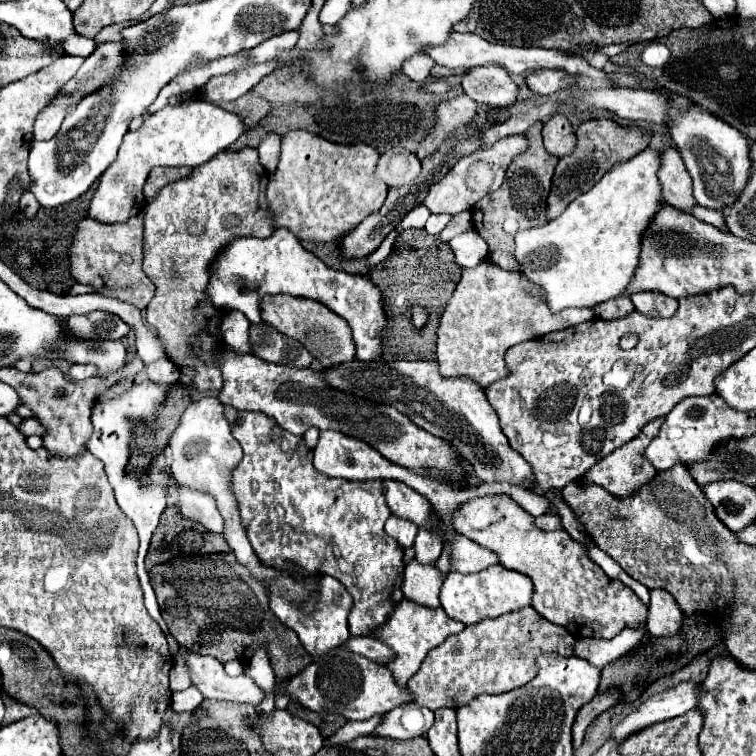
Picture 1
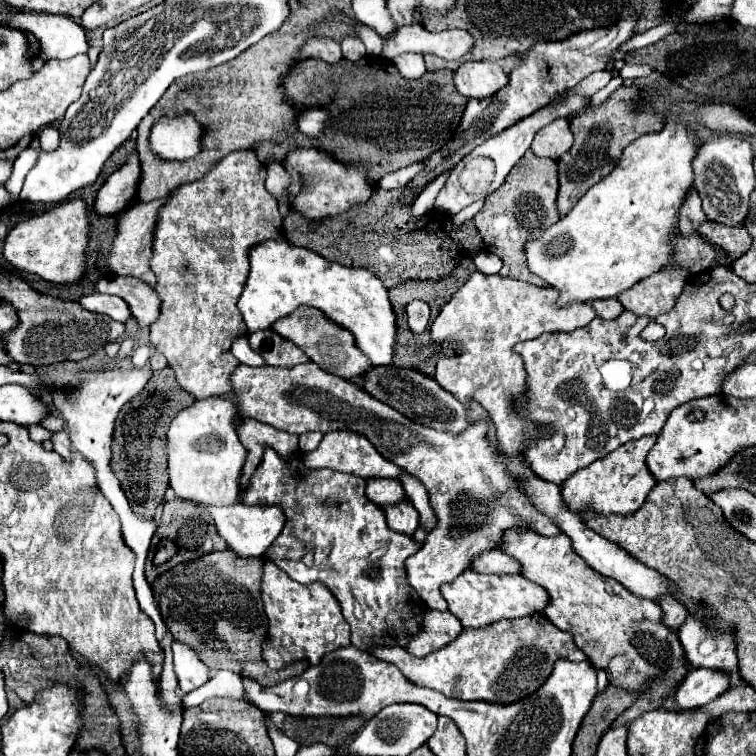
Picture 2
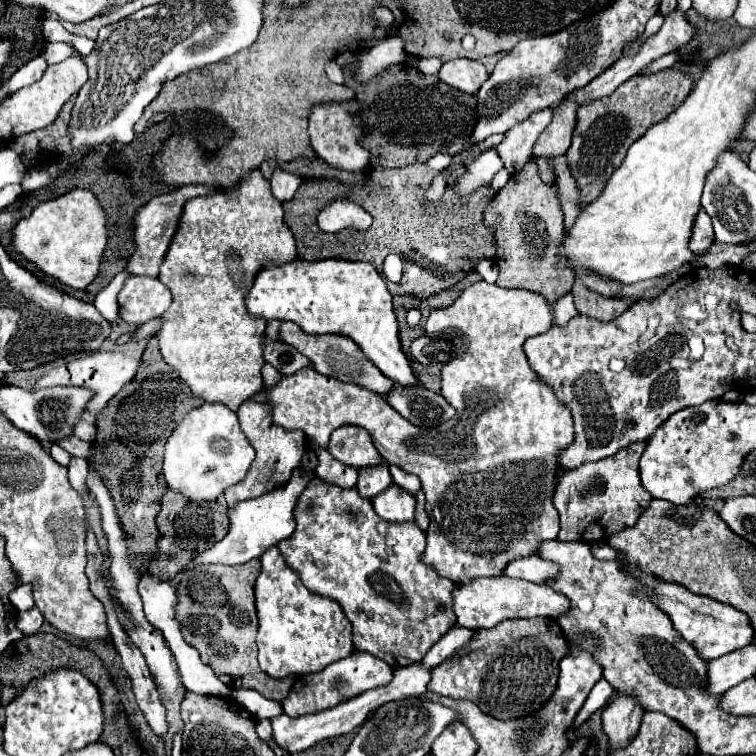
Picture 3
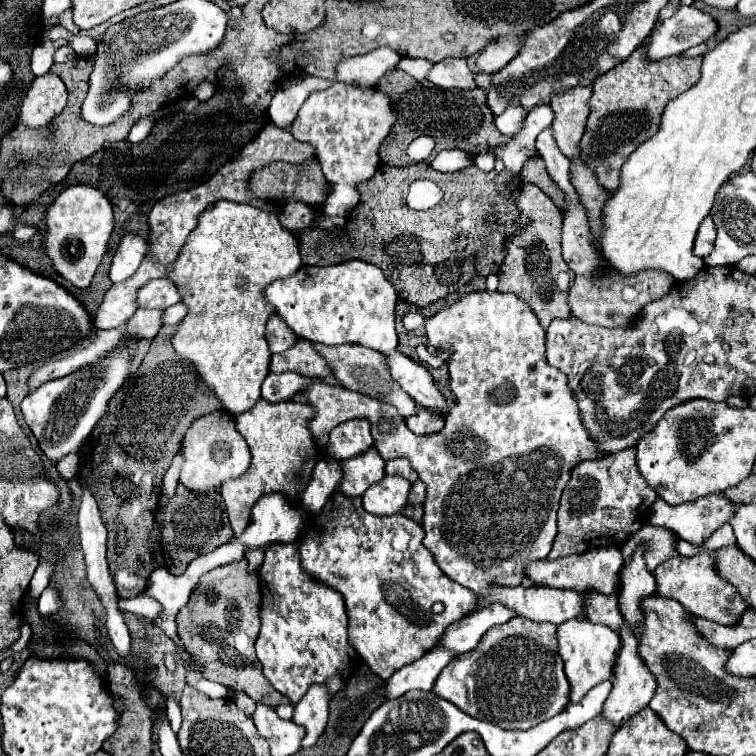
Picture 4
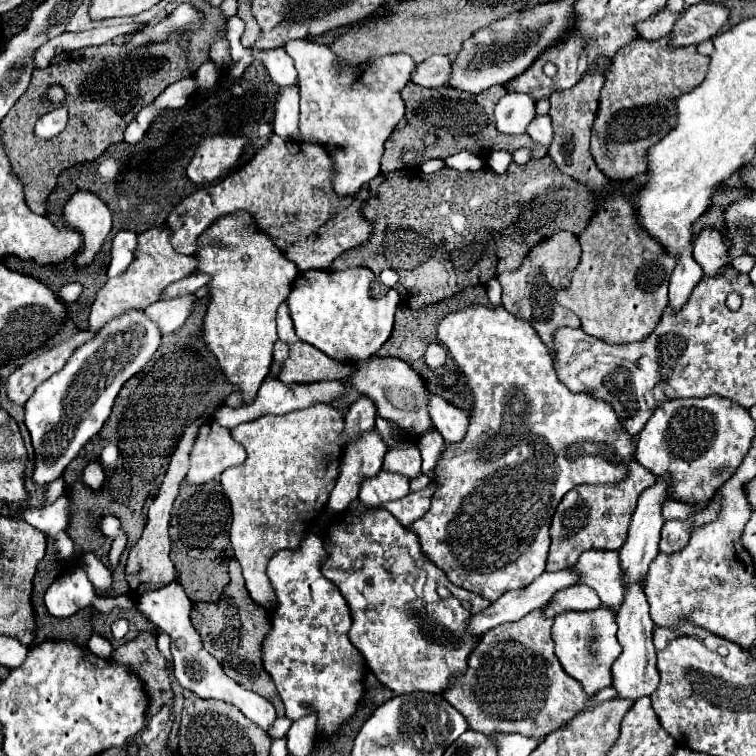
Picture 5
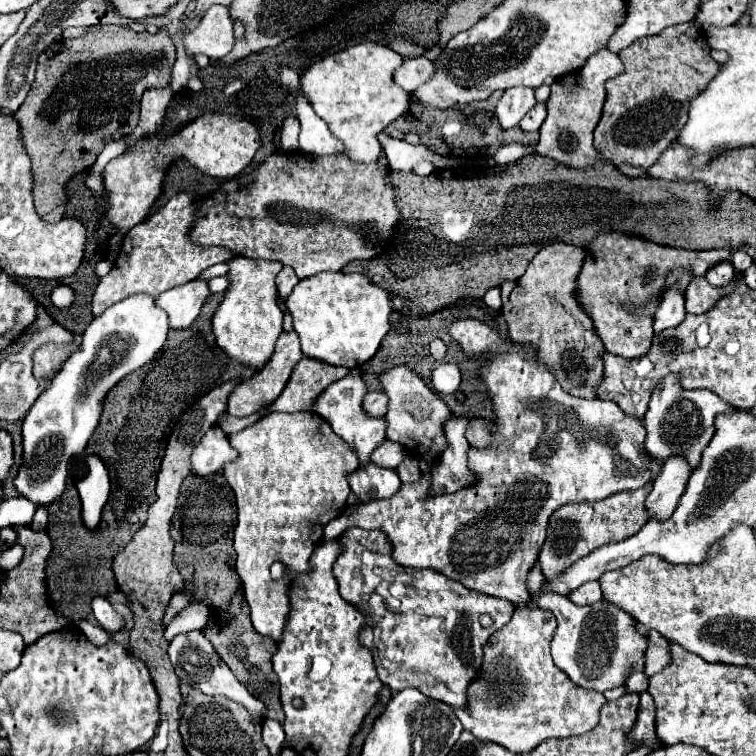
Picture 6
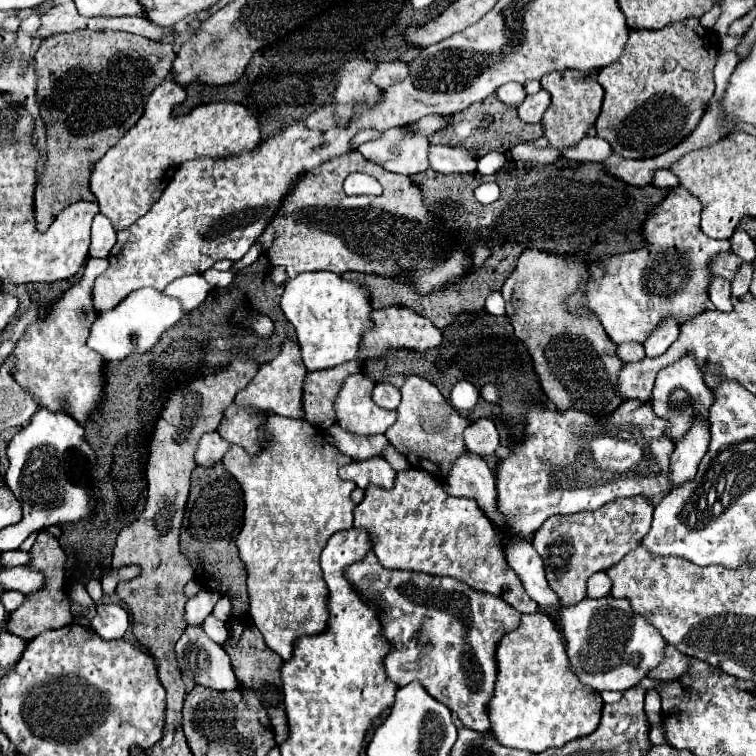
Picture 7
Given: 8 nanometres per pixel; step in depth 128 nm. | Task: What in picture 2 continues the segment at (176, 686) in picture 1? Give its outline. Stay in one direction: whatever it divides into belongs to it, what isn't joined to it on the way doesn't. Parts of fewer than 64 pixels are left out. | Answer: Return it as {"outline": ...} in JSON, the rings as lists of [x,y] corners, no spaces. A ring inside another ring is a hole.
{"outline":[[[174,642],[172,650],[174,650],[174,672],[182,692],[190,692],[210,680],[208,668],[196,656],[196,652],[192,652],[188,646],[180,642]]]}

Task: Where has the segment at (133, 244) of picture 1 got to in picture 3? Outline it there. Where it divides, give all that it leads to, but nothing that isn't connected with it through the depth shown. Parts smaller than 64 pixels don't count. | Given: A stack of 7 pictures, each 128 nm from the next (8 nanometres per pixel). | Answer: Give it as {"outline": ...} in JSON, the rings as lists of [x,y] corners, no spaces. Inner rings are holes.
{"outline":[[[182,186],[182,188],[176,188],[176,190],[168,192],[168,194],[156,196],[148,204],[144,204],[144,208],[140,208],[140,212],[136,212],[134,224],[132,224],[132,238],[134,238],[136,252],[126,262],[128,272],[130,274],[138,274],[138,276],[156,278],[158,276],[160,262],[162,262],[162,258],[164,258],[164,254],[168,250],[170,238],[176,232],[176,226],[178,226],[178,220],[180,220],[180,212],[182,212],[184,202],[188,198],[204,196],[204,194],[210,194],[214,190],[216,188],[212,188],[212,186]]]}

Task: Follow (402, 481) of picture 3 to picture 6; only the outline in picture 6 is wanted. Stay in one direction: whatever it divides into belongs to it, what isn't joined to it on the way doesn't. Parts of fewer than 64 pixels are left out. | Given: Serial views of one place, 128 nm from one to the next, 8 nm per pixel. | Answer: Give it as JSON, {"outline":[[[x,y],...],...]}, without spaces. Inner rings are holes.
{"outline":[[[386,440],[386,442],[384,442],[382,446],[378,446],[376,452],[372,454],[372,462],[374,462],[376,466],[396,470],[396,468],[404,462],[406,456],[408,456],[408,454],[404,452],[404,446],[402,446],[402,444],[394,444],[394,442]]]}

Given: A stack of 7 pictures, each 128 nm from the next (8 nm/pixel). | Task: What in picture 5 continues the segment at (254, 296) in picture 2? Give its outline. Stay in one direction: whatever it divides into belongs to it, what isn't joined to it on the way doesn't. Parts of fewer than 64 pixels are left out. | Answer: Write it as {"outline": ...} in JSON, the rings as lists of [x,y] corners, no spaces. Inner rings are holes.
{"outline":[[[346,268],[340,272],[310,270],[310,278],[304,274],[296,276],[292,292],[286,298],[296,334],[334,360],[350,362],[354,358],[368,358],[390,338],[394,310],[400,302],[394,288],[388,288],[384,296],[376,296],[376,286],[378,282],[370,268]],[[424,384],[426,396],[428,396],[428,410],[430,410],[430,418],[434,428],[442,434],[442,438],[452,444],[452,442],[460,442],[466,434],[466,426],[468,426],[468,416],[464,410],[452,406],[450,402],[446,402],[442,396],[430,392]]]}

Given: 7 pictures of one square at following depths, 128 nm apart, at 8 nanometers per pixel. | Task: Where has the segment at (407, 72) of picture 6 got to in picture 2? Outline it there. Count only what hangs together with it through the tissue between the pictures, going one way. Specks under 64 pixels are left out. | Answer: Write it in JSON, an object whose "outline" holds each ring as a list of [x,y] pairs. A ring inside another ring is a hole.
{"outline":[[[466,62],[454,72],[454,84],[466,98],[488,98],[508,86],[508,74],[496,62]]]}

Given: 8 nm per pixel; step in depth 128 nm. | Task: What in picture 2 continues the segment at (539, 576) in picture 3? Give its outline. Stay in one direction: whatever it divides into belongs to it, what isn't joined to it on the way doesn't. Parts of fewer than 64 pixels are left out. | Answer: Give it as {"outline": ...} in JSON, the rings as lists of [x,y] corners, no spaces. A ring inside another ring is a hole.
{"outline":[[[500,548],[474,556],[470,568],[474,572],[486,572],[486,574],[518,574],[520,572],[520,564],[514,558],[506,556]]]}

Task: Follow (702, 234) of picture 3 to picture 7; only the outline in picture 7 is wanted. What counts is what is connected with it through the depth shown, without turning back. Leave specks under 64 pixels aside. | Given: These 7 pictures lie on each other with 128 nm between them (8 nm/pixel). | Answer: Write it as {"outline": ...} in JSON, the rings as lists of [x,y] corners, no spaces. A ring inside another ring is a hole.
{"outline":[[[714,276],[712,282],[710,282],[710,288],[708,288],[708,296],[710,296],[710,302],[716,306],[716,310],[722,310],[722,312],[732,310],[730,282],[728,280],[724,280],[720,276]]]}

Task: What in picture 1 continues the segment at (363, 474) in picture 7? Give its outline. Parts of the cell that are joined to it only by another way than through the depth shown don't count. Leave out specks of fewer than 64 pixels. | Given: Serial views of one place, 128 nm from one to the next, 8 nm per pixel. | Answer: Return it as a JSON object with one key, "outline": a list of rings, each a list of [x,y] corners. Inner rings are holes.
{"outline":[[[390,516],[386,526],[384,526],[386,534],[392,536],[402,548],[412,548],[414,546],[414,538],[416,538],[416,532],[418,532],[418,526],[408,522],[408,520],[402,520],[402,518],[396,518],[396,516]]]}

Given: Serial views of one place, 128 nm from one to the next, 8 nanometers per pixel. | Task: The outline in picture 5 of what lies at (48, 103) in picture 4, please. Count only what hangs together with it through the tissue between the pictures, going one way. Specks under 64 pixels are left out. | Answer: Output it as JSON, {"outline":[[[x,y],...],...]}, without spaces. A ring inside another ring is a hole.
{"outline":[[[52,84],[52,86],[44,92],[44,100],[50,102],[50,104],[64,104],[64,100],[66,100],[66,92],[64,92],[62,86]]]}

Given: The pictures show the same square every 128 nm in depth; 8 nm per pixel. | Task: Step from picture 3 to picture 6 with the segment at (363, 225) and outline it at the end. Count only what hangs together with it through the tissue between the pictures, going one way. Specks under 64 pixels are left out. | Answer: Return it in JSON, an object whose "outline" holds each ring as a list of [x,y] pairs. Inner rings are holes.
{"outline":[[[362,42],[346,50],[333,52],[304,68],[300,78],[302,90],[314,112],[318,112],[322,118],[326,114],[326,124],[332,132],[336,130],[334,136],[344,142],[344,154],[350,160],[364,164],[376,162],[380,156],[378,134],[408,110],[410,94],[406,94],[404,88],[392,80],[392,72],[402,62],[404,58],[386,46]]]}

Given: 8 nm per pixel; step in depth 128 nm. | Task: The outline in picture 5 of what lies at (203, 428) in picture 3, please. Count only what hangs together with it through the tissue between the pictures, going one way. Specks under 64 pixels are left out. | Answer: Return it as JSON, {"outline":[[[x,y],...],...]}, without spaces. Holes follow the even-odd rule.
{"outline":[[[214,424],[208,434],[200,430],[194,448],[190,452],[190,470],[186,480],[190,484],[204,484],[210,480],[218,480],[220,474],[232,466],[238,466],[246,460],[246,452],[242,444],[232,440],[228,428],[220,428]]]}

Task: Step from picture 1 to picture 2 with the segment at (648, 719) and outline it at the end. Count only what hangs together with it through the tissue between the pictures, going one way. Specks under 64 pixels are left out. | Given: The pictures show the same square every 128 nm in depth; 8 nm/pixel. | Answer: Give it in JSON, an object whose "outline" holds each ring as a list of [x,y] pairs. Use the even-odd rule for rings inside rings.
{"outline":[[[696,668],[674,690],[672,702],[680,710],[700,708],[700,706],[716,700],[726,688],[728,688],[728,676],[724,672]]]}

